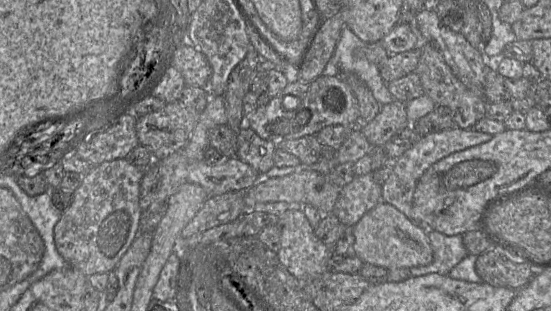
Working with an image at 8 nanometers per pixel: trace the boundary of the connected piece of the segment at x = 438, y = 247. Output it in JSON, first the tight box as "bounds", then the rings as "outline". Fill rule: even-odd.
{"bounds":[410,230,468,277],"outline":[[[435,230],[427,232],[433,248],[433,261],[426,266],[410,268],[410,273],[414,277],[430,273],[448,275],[468,254],[463,243],[463,235],[448,236]]]}

